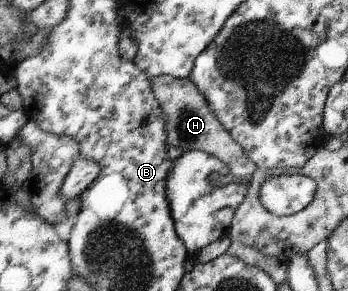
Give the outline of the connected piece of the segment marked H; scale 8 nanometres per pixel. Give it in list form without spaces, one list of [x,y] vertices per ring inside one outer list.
[[[162,74],[152,78],[152,87],[156,99],[162,105],[166,116],[167,143],[172,147],[181,147],[183,151],[202,150],[223,160],[230,167],[230,173],[222,175],[216,171],[208,176],[209,182],[215,187],[225,187],[231,182],[242,182],[248,185],[257,165],[243,151],[243,147],[232,139],[232,136],[217,119],[207,100],[188,78]]]

